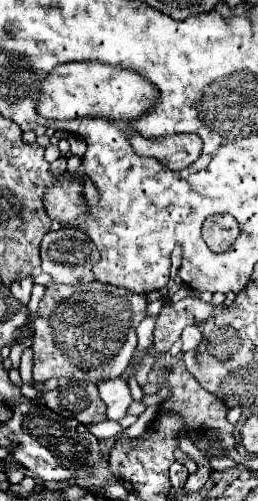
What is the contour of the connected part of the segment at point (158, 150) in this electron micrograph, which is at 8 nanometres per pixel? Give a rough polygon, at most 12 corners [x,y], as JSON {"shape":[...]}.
{"shape":[[130,132],[136,154],[184,170],[202,154],[198,134],[144,138]]}

